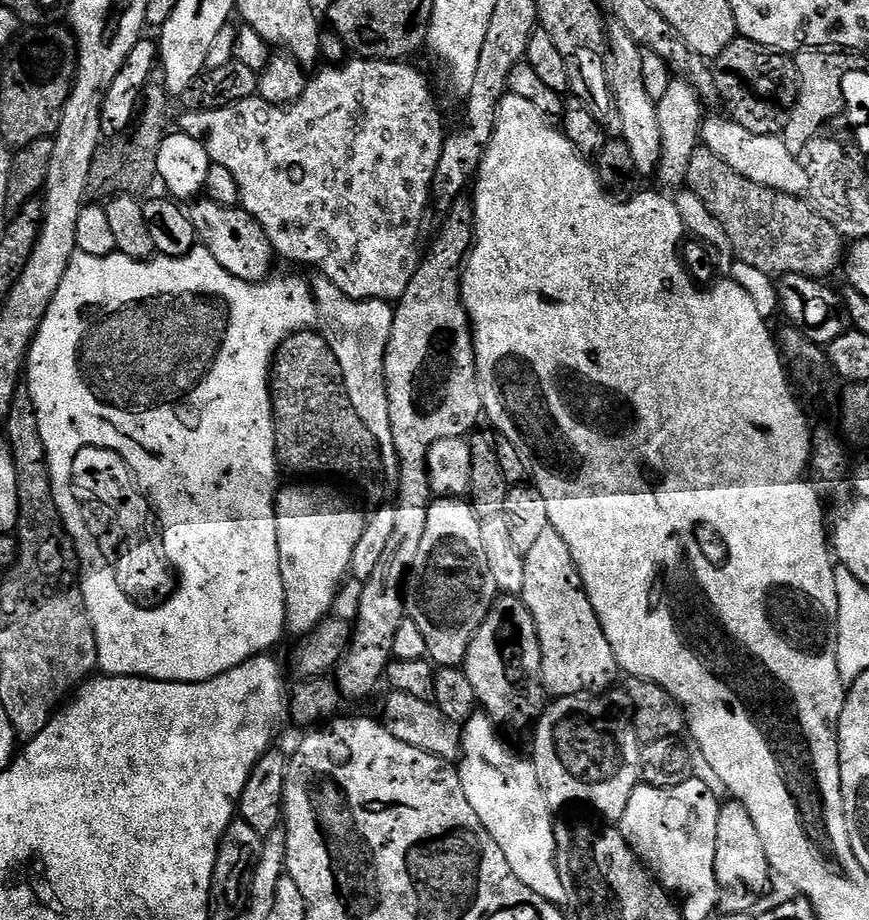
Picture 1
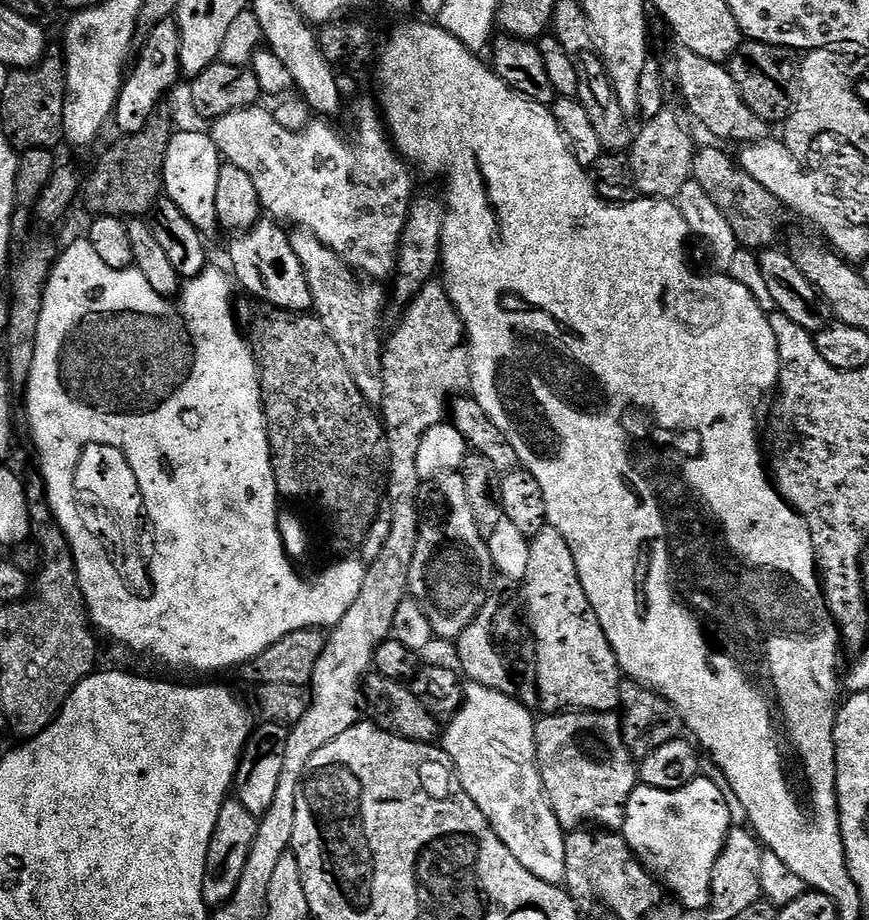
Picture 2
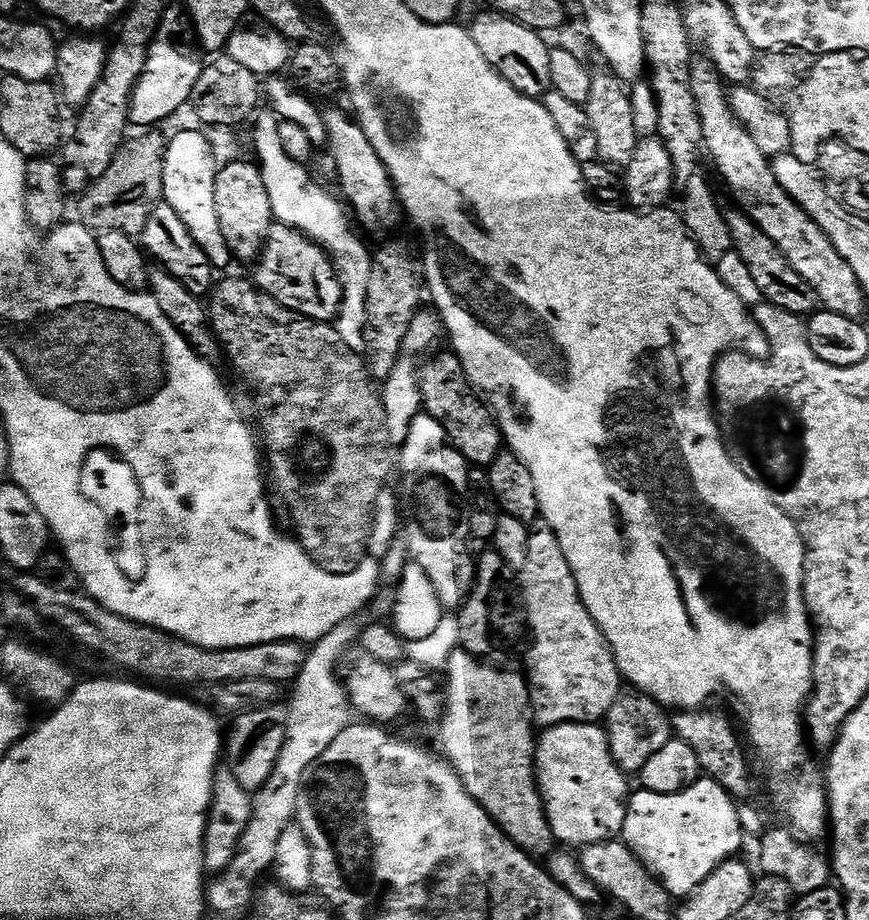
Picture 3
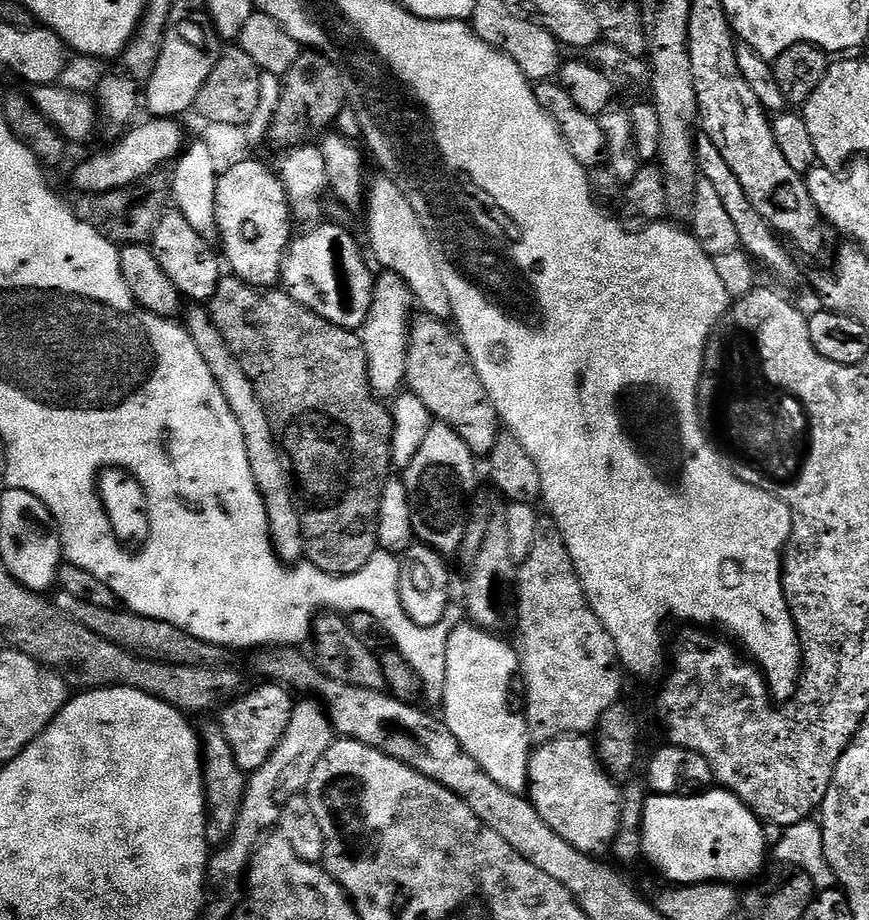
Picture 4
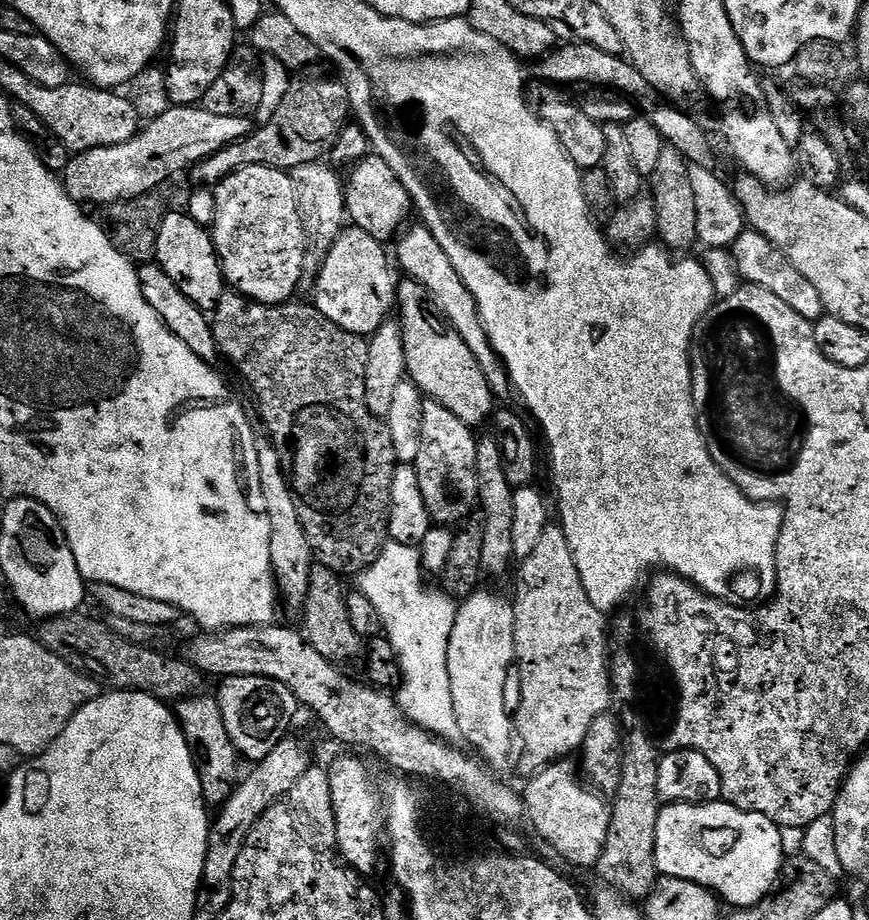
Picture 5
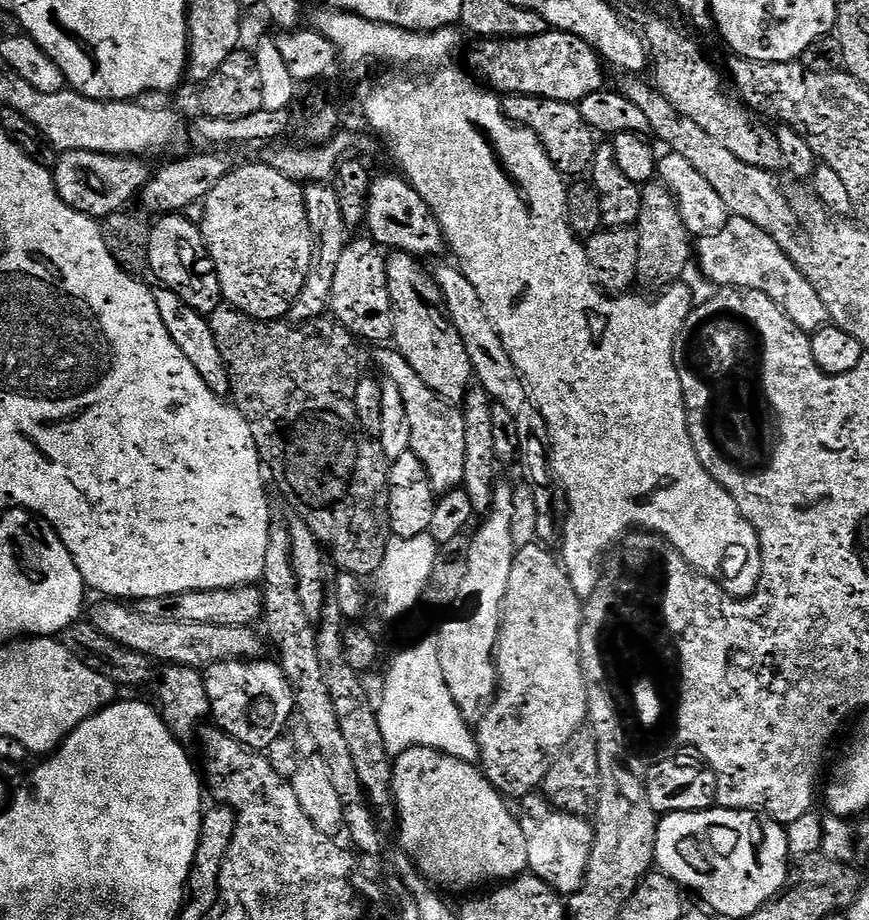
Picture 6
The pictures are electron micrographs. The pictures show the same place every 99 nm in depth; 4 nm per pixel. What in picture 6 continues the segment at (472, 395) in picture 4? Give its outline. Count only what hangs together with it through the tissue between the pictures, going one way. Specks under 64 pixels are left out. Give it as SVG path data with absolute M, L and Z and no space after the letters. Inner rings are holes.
M393 251L385 259L384 270L392 303L392 340L395 351L443 400L463 401L469 395L468 383L474 380L474 369L466 354L466 346L446 315L440 287L433 273L423 268L421 261L410 253Z

